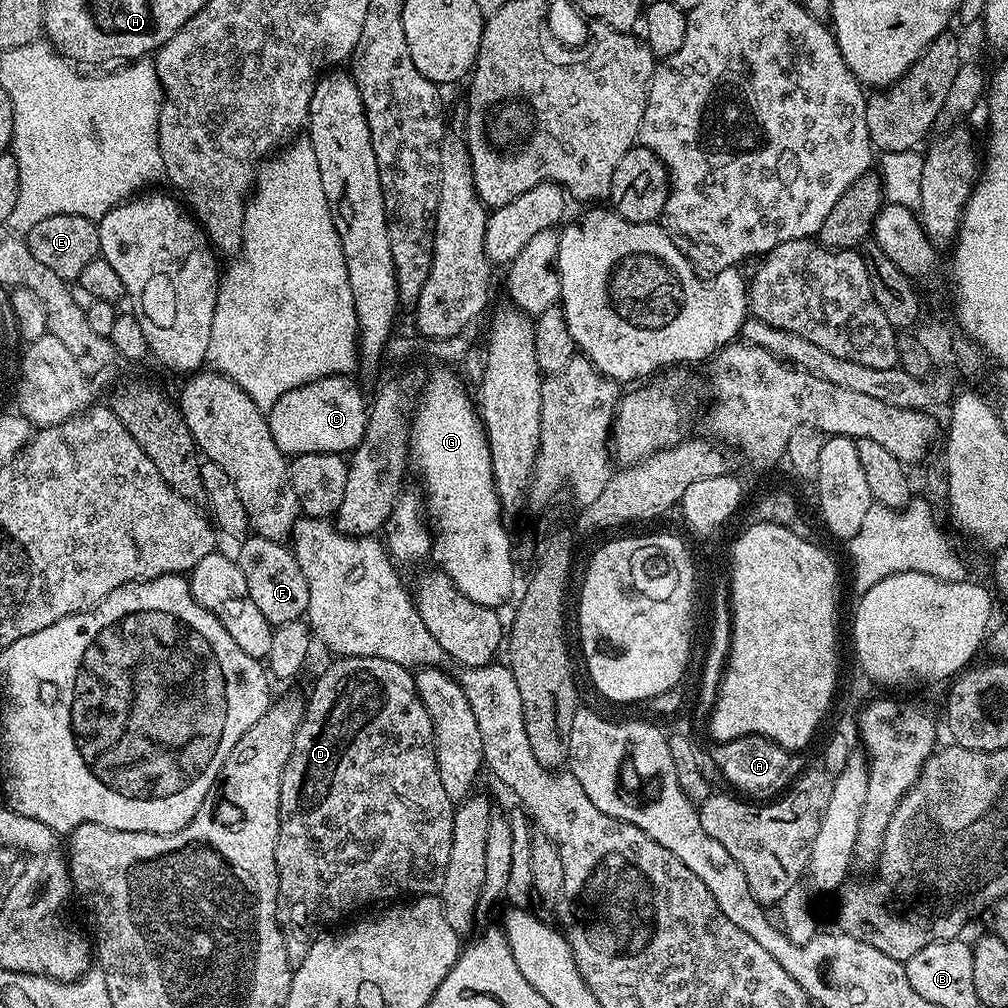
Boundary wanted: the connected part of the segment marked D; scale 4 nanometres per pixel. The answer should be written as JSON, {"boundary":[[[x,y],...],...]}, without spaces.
{"boundary":[[[341,656],[333,659],[333,664],[321,674],[312,688],[312,697],[306,700],[304,719],[294,738],[294,750],[282,770],[280,783],[280,825],[278,826],[278,846],[276,847],[276,865],[278,866],[278,902],[276,917],[286,942],[286,958],[293,966],[300,964],[310,946],[316,941],[318,930],[324,930],[327,924],[364,908],[367,904],[376,904],[379,900],[400,898],[419,898],[434,896],[442,890],[446,878],[446,862],[450,862],[452,845],[452,813],[454,802],[442,787],[442,778],[438,774],[436,761],[436,735],[430,714],[416,692],[416,678],[409,669],[398,662],[373,656]]]}

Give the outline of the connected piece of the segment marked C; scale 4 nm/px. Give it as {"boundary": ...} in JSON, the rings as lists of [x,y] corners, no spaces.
{"boundary":[[[351,375],[327,376],[321,380],[310,382],[306,386],[298,386],[298,390],[290,390],[282,396],[270,409],[267,409],[270,434],[274,434],[274,442],[278,442],[278,450],[291,458],[302,454],[314,454],[315,452],[351,453],[362,442],[362,436],[366,434],[368,422],[369,401],[364,392],[352,381]]]}

